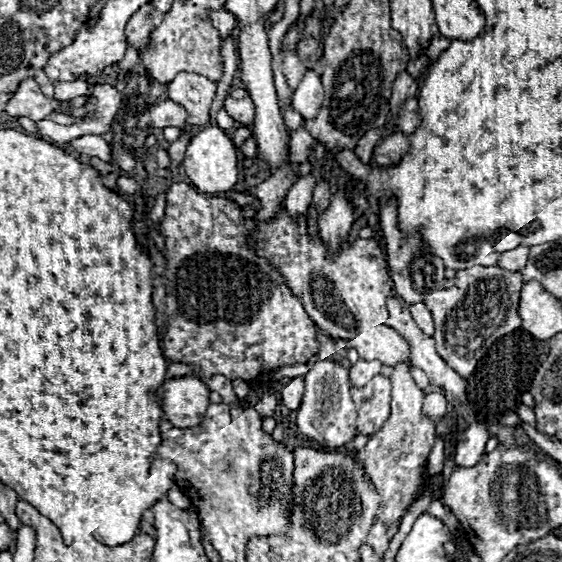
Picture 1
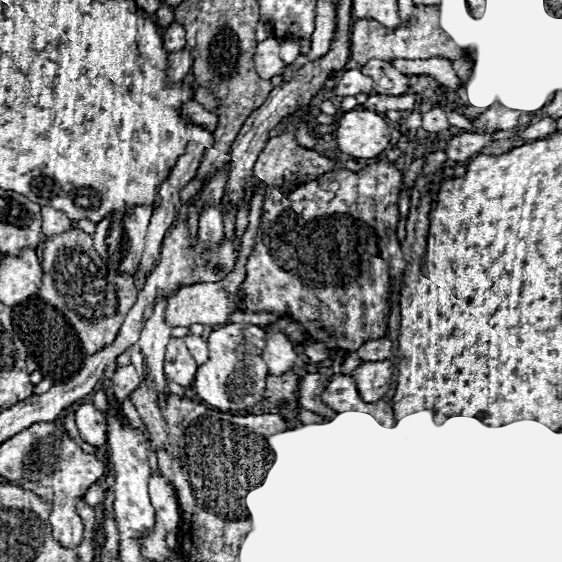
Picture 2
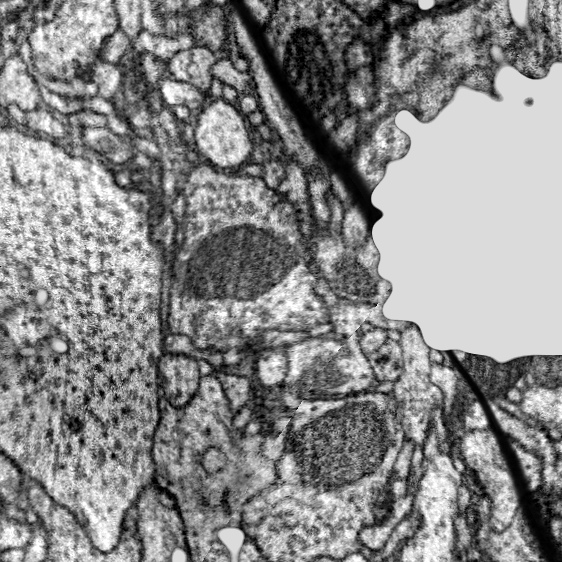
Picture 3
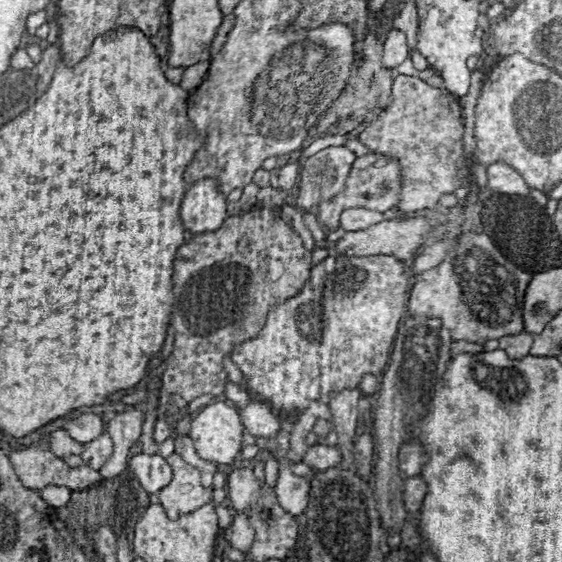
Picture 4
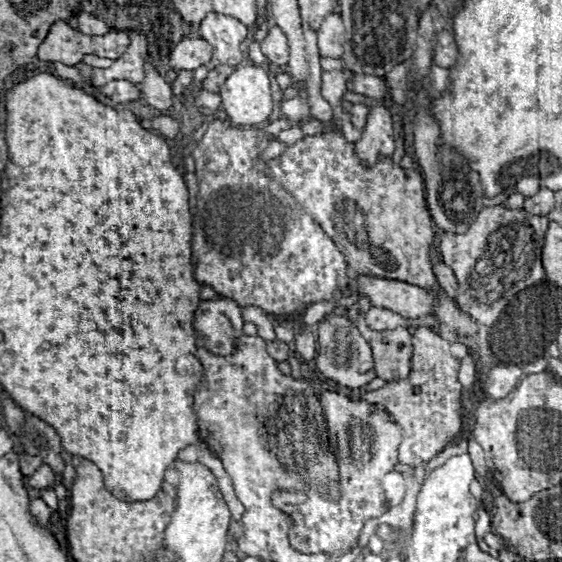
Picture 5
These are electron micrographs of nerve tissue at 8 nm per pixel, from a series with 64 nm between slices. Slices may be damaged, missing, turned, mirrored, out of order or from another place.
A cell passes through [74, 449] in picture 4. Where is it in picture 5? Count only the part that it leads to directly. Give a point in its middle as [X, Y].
[68, 72]

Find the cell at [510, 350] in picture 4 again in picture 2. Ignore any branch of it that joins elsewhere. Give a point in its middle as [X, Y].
[54, 222]

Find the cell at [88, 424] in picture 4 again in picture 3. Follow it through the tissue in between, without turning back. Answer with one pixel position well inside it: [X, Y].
[101, 139]

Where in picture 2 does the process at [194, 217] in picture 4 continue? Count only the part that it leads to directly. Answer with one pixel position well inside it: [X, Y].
[374, 378]

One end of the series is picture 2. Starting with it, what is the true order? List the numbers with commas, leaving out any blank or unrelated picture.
2, 3, 1, 5, 4

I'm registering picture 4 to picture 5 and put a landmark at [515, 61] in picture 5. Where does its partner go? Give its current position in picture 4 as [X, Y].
[476, 492]

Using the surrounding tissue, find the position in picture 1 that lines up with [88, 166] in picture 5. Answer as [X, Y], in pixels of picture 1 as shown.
[46, 220]

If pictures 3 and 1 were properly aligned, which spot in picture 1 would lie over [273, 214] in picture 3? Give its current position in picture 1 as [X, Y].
[251, 241]

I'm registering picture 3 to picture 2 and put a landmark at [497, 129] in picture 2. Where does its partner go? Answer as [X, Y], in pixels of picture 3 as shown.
[81, 122]

